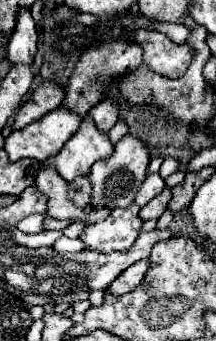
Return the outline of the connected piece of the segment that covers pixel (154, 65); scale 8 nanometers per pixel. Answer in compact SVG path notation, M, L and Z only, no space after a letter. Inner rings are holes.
M133 31L133 37L141 41L145 49L143 61L157 73L165 77L183 77L187 67L193 61L195 49L189 47L187 43L173 43L165 33L159 31Z

